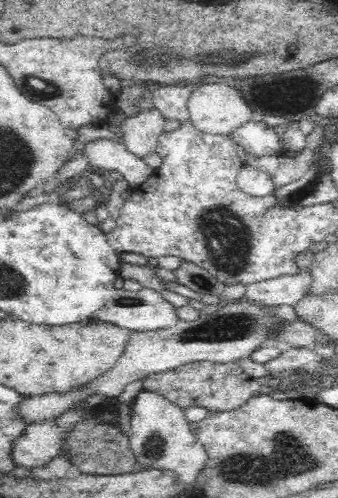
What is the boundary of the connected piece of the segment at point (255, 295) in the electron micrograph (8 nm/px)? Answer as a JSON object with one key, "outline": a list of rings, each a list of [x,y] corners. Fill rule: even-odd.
{"outline":[[[309,268],[301,269],[294,275],[280,275],[274,279],[250,283],[245,286],[244,297],[256,303],[264,303],[270,308],[279,305],[293,306],[308,291],[311,279]]]}

